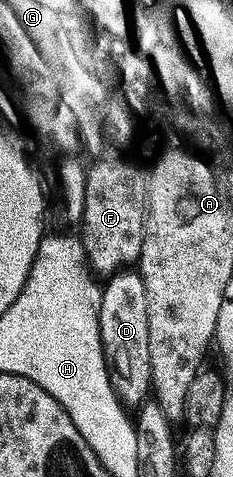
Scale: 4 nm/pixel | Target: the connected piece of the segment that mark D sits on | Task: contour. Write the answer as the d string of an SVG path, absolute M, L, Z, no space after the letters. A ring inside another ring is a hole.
M123 271L107 280L101 299L100 329L113 389L127 410L136 411L149 400L154 386L147 288L139 272Z

